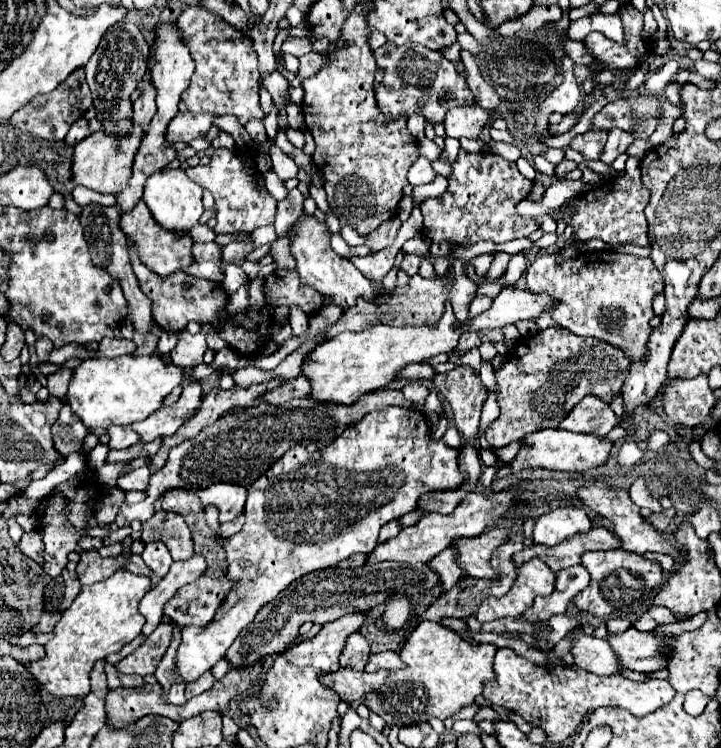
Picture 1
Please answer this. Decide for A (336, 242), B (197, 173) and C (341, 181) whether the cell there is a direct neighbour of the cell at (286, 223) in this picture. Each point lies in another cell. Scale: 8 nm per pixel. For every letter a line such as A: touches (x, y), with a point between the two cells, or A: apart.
A: apart
B: touches (275, 212)
C: apart

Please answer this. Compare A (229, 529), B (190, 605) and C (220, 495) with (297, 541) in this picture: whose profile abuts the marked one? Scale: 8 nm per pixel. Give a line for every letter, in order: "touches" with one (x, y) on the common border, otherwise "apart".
A: touches (241, 527)
B: touches (216, 610)
C: touches (245, 500)

